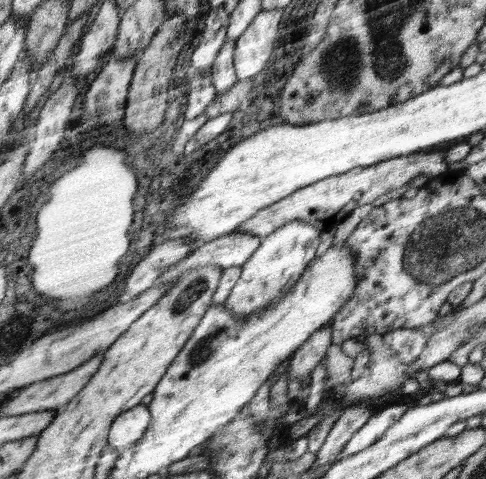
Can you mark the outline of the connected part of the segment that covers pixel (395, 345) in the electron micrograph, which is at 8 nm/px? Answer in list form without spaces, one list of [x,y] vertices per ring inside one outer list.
[[[428,326],[388,332],[382,338],[384,344],[388,344],[392,350],[395,350],[404,364],[410,364],[419,358],[424,350],[424,344],[427,344],[432,335],[433,326]]]

